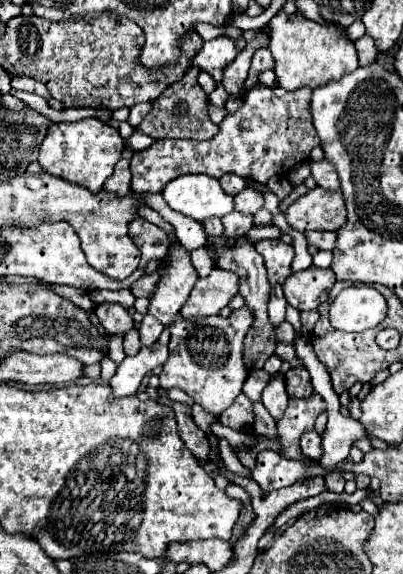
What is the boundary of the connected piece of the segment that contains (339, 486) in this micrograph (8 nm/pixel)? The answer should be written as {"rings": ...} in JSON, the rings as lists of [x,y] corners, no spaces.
{"rings":[[[335,471],[335,473],[329,473],[325,477],[325,485],[327,485],[327,491],[331,493],[343,493],[343,479],[341,479],[341,473]]]}

